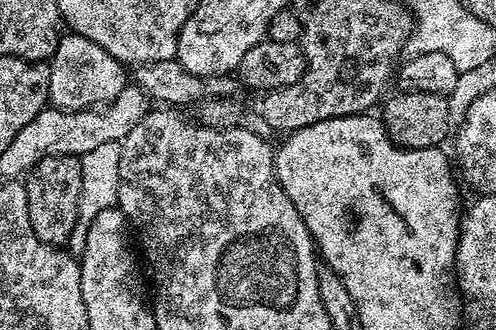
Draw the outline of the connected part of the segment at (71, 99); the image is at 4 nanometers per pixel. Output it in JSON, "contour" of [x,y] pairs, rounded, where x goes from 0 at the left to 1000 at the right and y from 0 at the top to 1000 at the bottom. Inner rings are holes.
{"contour":[[[133,100],[117,121],[117,139],[101,179],[99,315],[115,333],[167,336],[230,300],[256,258],[258,236],[244,191],[226,176],[202,136],[167,106]],[[137,197],[129,218],[123,203]]]}

